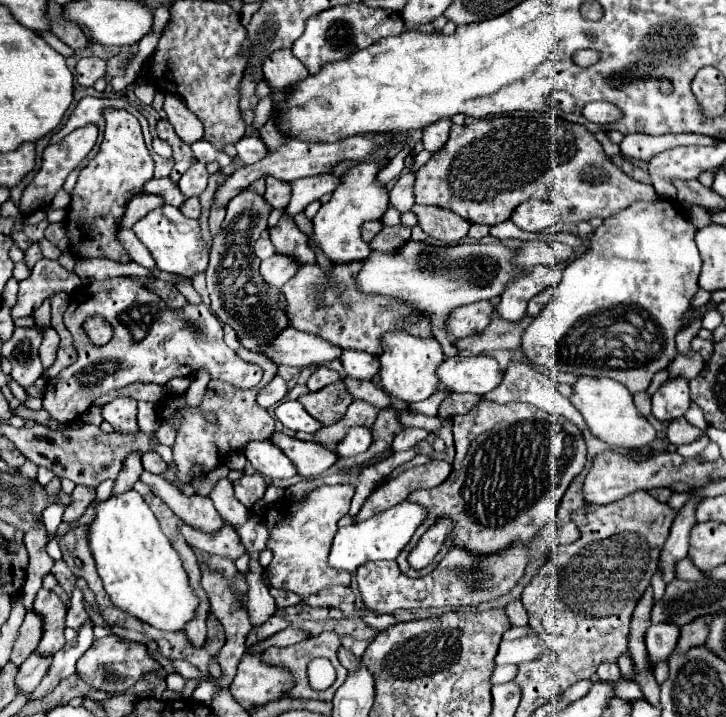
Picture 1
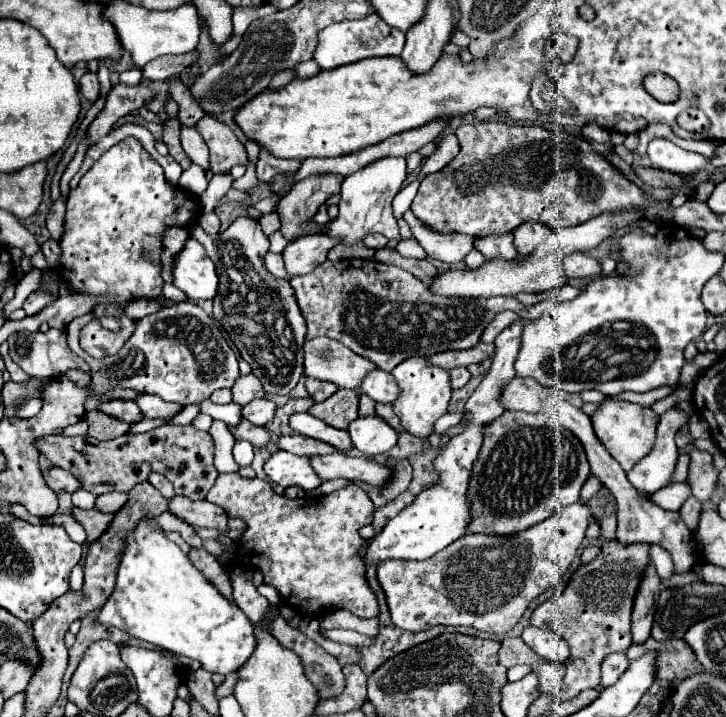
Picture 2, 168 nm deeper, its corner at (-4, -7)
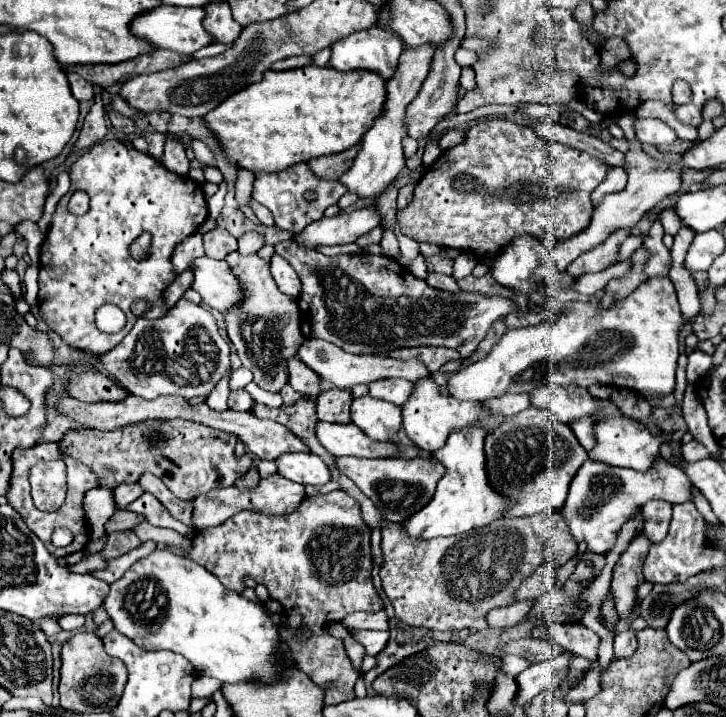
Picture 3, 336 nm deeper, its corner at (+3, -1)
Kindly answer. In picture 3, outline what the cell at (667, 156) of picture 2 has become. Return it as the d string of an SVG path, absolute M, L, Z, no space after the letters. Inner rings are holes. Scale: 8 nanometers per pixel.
M637 113L631 115L633 117L633 127L635 127L635 137L641 143L651 143L655 147L667 147L669 145L669 133L675 133L667 123L659 121L659 119L641 119L637 117Z

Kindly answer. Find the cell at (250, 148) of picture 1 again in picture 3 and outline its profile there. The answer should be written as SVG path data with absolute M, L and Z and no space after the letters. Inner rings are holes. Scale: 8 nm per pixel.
M307 163L293 165L281 173L257 173L255 187L253 187L253 199L261 205L265 205L275 219L275 225L279 229L287 229L291 233L301 233L309 223L319 221L323 217L323 211L329 205L335 205L343 195L347 193L345 185L339 181L323 181L313 175L313 171L307 167ZM305 191L315 191L317 199L307 201L303 199Z

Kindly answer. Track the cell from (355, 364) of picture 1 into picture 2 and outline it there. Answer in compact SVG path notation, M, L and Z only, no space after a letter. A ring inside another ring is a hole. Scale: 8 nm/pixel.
M372 369L360 383L360 393L366 393L370 399L378 403L392 403L398 395L396 381L392 379L392 373L382 369Z

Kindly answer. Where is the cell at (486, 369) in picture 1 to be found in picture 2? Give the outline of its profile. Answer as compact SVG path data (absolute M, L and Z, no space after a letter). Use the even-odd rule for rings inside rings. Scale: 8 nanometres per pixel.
M514 377L504 385L504 391L500 393L500 403L506 409L522 409L528 413L542 411L544 399L548 397L550 389L540 387L534 379L528 377Z

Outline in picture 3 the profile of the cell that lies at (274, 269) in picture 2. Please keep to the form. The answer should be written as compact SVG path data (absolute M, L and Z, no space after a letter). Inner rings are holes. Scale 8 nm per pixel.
M273 255L273 259L271 259L271 273L273 273L275 283L277 283L281 293L285 293L285 295L289 295L293 299L299 297L299 293L301 293L301 279L295 273L295 269L287 265L287 261L283 257Z

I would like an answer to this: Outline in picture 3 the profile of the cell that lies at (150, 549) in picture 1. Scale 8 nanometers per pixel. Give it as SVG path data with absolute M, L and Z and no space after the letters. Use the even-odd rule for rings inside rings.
M155 549L149 557L137 561L119 581L111 585L105 609L115 629L127 635L141 649L167 649L183 655L201 675L215 677L221 683L257 683L277 685L283 679L285 663L281 659L279 629L263 605L229 591L223 583L199 563L177 557L165 549Z

